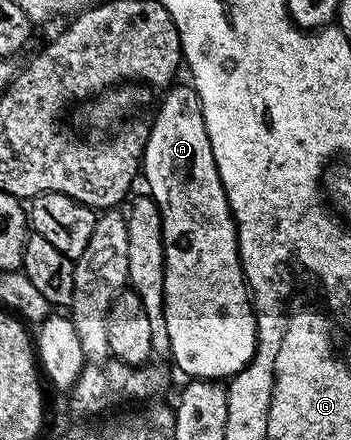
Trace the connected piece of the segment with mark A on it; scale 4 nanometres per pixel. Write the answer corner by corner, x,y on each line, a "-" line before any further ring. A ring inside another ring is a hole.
173,85
164,92
165,95
161,99
161,104
157,107
157,116
154,117
153,123
149,127
149,136
147,137
147,145
145,146
145,152
141,158
141,171
143,172
143,183
149,186
148,194
151,198
157,202
157,208
161,210
161,240
165,245
165,332
169,338
169,350
168,354
173,355
173,363
178,367
179,370
185,374
185,377
189,379
211,379
214,381
229,381
232,380
233,376
239,374
241,371
245,370
253,361
253,354
257,352
257,313
255,310
255,304
251,298
251,288
245,278
245,270
241,267
241,249
237,239
237,220
233,217
233,211
229,207
229,198
227,193
223,189
223,181
219,177
219,169
215,165
215,153
211,153
211,137
207,137
207,125
203,121
203,109
201,108
201,102
197,96
196,91
193,90
192,86
185,85
185,87
177,87
178,85

